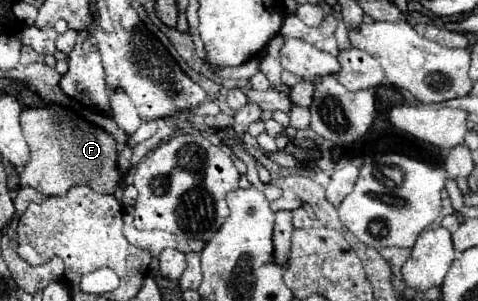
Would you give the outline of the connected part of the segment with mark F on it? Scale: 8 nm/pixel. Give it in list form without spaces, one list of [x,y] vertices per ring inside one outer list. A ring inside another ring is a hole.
[[[49,104],[43,108],[27,108],[21,112],[23,136],[31,148],[31,160],[19,174],[21,186],[31,186],[45,196],[63,196],[75,184],[91,186],[97,192],[113,192],[121,174],[117,166],[115,138],[107,134],[103,128],[85,124],[81,118],[75,120],[73,124],[75,130],[69,130],[71,116],[67,114],[69,110],[65,110],[59,104]],[[63,118],[69,118],[69,120],[63,120]],[[63,140],[67,142],[65,146],[63,146]]]

